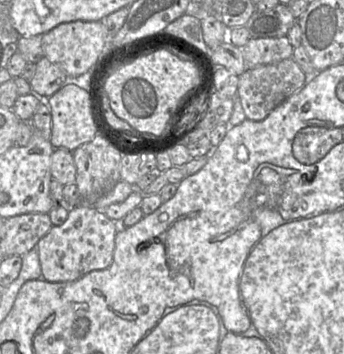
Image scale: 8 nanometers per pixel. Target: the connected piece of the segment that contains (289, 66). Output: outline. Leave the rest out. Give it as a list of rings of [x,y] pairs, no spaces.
[[[292,58],[245,70],[239,76],[237,97],[242,104],[246,119],[262,121],[283,101],[302,89],[308,78],[309,76]]]

